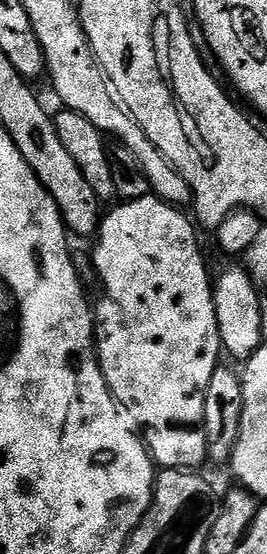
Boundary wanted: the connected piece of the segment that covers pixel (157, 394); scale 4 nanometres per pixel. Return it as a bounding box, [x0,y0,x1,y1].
[93,196,221,472]

